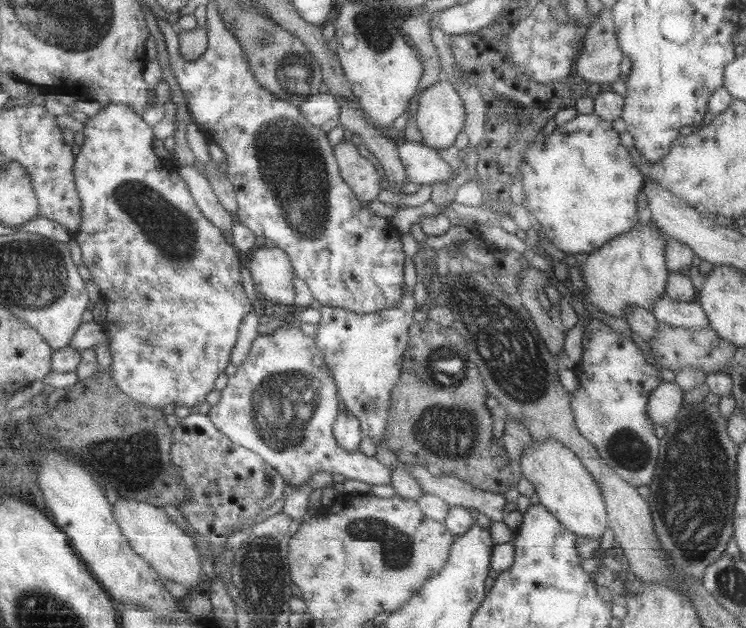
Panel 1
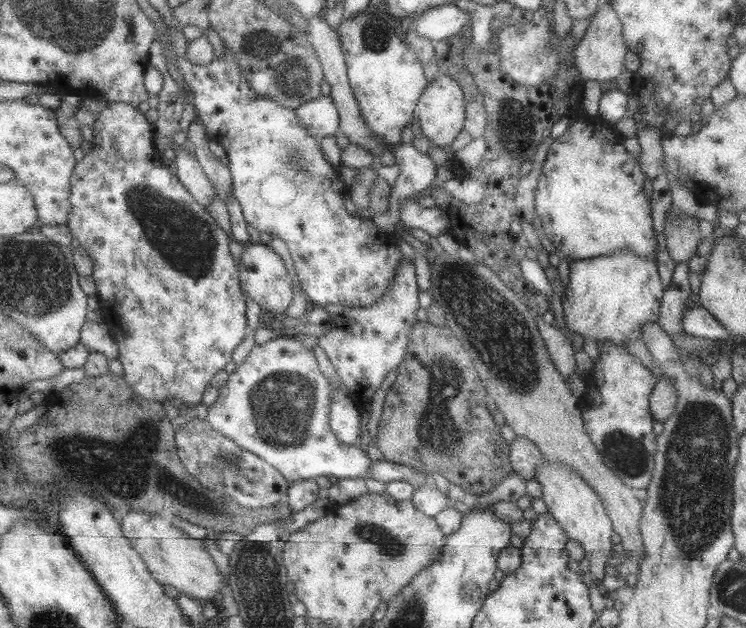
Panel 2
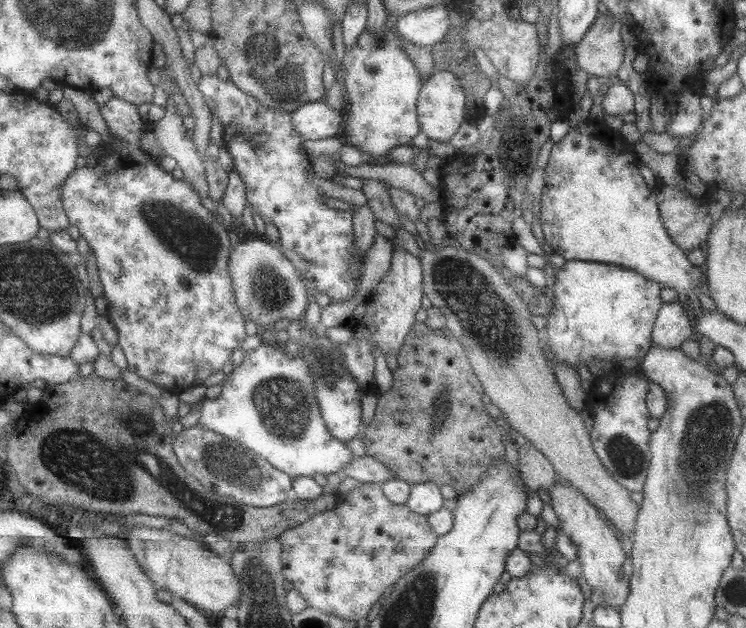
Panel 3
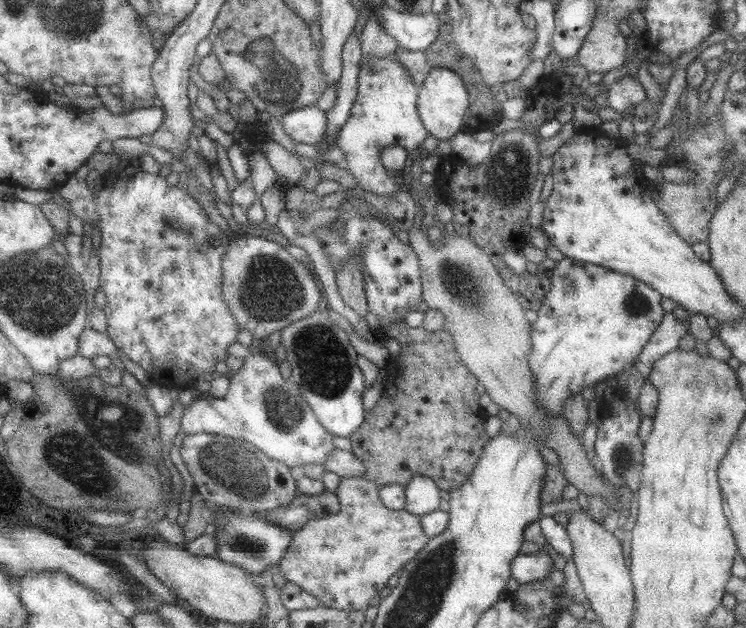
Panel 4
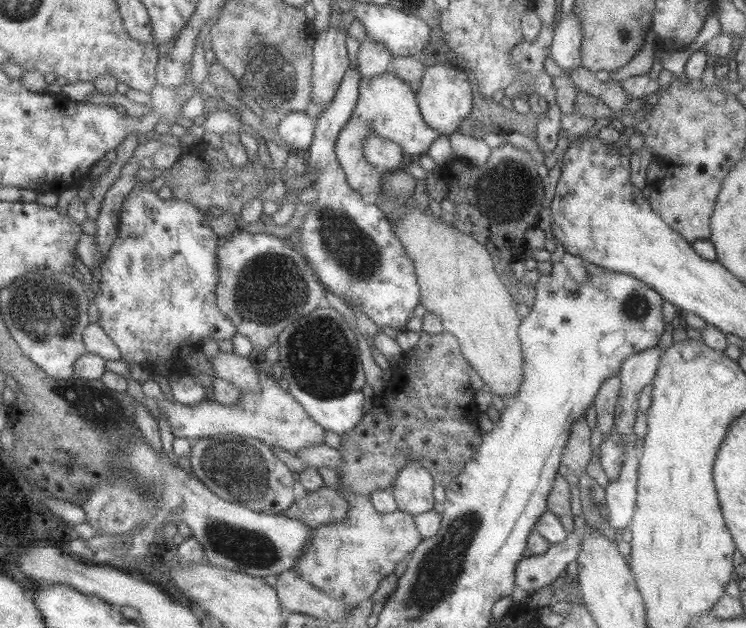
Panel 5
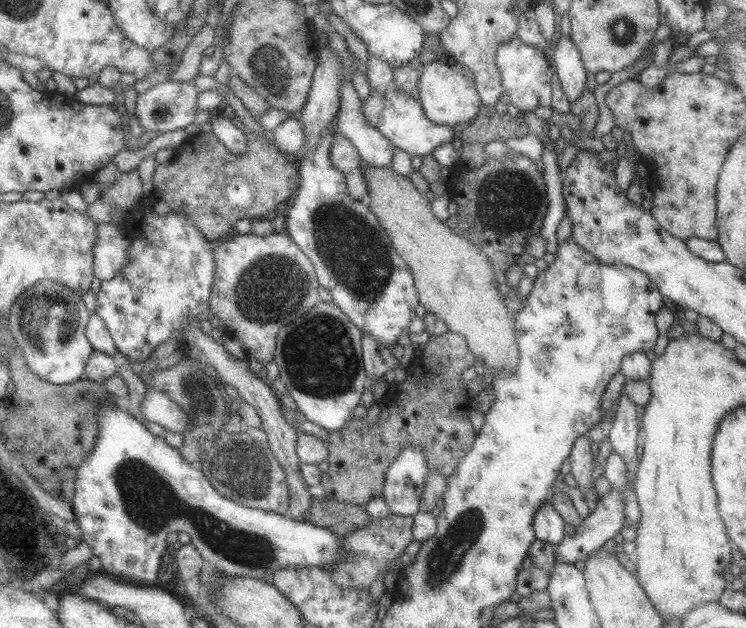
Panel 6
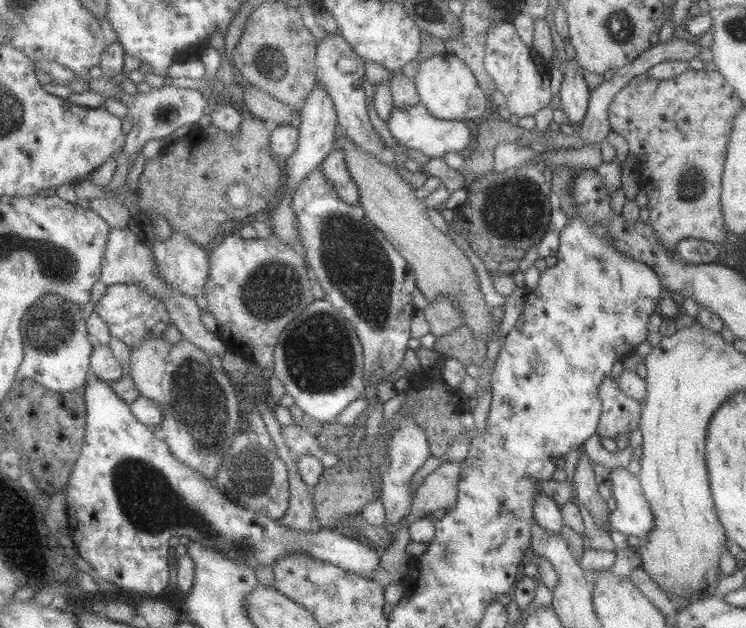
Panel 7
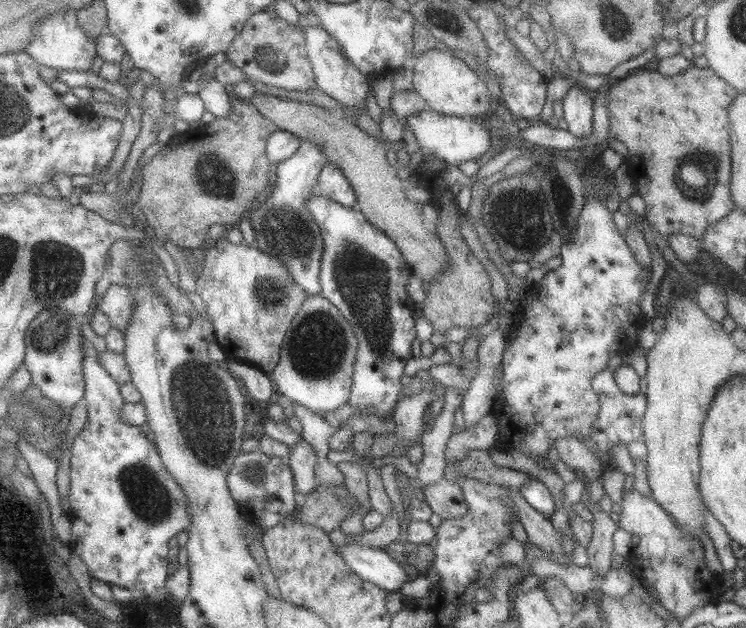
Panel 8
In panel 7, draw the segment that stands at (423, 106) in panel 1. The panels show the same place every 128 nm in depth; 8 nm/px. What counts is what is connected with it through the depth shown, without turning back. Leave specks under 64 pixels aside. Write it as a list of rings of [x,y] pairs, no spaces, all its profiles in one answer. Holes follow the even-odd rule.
[[[451,53],[423,55],[417,74],[411,80],[415,84],[420,103],[433,118],[448,121],[471,120],[481,118],[483,111],[491,107],[470,69]]]

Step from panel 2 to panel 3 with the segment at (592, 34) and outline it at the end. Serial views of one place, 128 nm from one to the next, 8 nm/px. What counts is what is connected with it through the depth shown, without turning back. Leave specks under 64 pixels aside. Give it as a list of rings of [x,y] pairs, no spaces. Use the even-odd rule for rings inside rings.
[[[599,15],[597,21],[574,46],[577,65],[581,71],[587,73],[587,76],[590,75],[601,80],[616,79],[623,61],[623,42],[619,35],[621,25],[622,23],[618,20],[610,20]]]

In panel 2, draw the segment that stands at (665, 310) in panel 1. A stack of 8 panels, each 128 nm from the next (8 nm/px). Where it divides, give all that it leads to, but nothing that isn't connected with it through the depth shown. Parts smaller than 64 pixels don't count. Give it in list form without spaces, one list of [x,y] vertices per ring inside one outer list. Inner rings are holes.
[[[699,306],[684,310],[681,325],[683,332],[691,336],[709,338],[709,340],[729,340],[730,337],[729,331],[723,329],[709,311]]]

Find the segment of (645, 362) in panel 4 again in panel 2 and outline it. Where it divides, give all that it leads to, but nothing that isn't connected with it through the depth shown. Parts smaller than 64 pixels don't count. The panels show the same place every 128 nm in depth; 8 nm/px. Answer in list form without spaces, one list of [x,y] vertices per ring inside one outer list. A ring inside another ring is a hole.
[[[687,261],[677,263],[674,266],[671,280],[664,287],[660,300],[657,321],[669,339],[685,333],[683,332],[683,325],[681,325],[681,318],[683,318],[683,312],[686,308],[685,301],[692,293],[689,288],[689,281],[687,281],[688,270]]]

